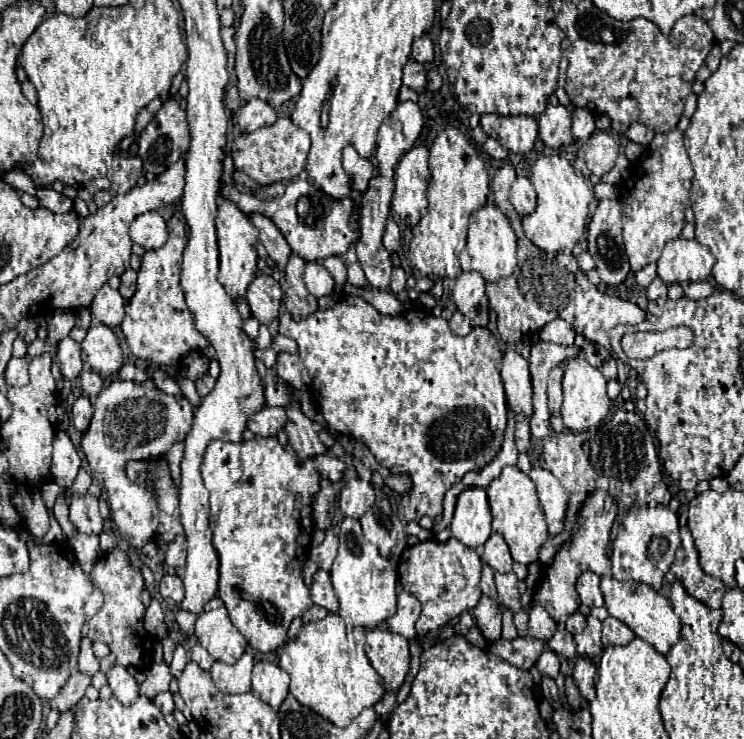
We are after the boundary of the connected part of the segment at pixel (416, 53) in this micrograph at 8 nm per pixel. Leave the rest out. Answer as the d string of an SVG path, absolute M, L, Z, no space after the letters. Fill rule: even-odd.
M423 34L419 40L413 42L413 52L411 58L425 64L425 62L433 62L433 44L431 38L427 34Z

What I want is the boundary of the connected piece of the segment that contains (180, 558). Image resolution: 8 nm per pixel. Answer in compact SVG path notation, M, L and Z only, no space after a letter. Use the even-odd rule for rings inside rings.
M177 536L173 542L167 544L165 562L173 568L181 568L185 564L185 538Z

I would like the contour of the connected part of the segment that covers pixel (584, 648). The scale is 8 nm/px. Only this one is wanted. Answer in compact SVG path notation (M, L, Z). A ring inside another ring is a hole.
M587 616L587 626L583 630L583 634L579 634L577 638L577 652L581 656L597 656L601 654L603 646L601 646L601 620Z

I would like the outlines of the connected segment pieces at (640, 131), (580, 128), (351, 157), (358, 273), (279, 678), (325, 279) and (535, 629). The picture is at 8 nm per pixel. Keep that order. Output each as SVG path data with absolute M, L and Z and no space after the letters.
M631 124L625 134L627 134L627 138L629 138L631 142L643 144L643 146L649 144L649 136L647 136L647 126L645 126L645 124Z
M575 108L572 112L572 136L574 140L587 140L595 130L594 114L585 108Z
M355 148L343 150L343 168L351 174L351 184L355 192L365 192L369 178L375 176L375 162L361 158Z
M355 262L347 268L347 282L355 284L355 286L367 286L367 280L365 280L365 274L363 274L359 262Z
M257 662L253 668L253 694L269 704L273 710L281 706L287 698L289 688L289 674L281 670L275 662Z
M307 262L305 266L305 286L307 290L315 296L315 298L321 298L321 296L327 296L335 290L335 280L333 276L319 264L313 264L313 262Z
M533 604L527 612L529 612L529 636L549 640L557 630L557 622L553 622L549 612L539 604Z

